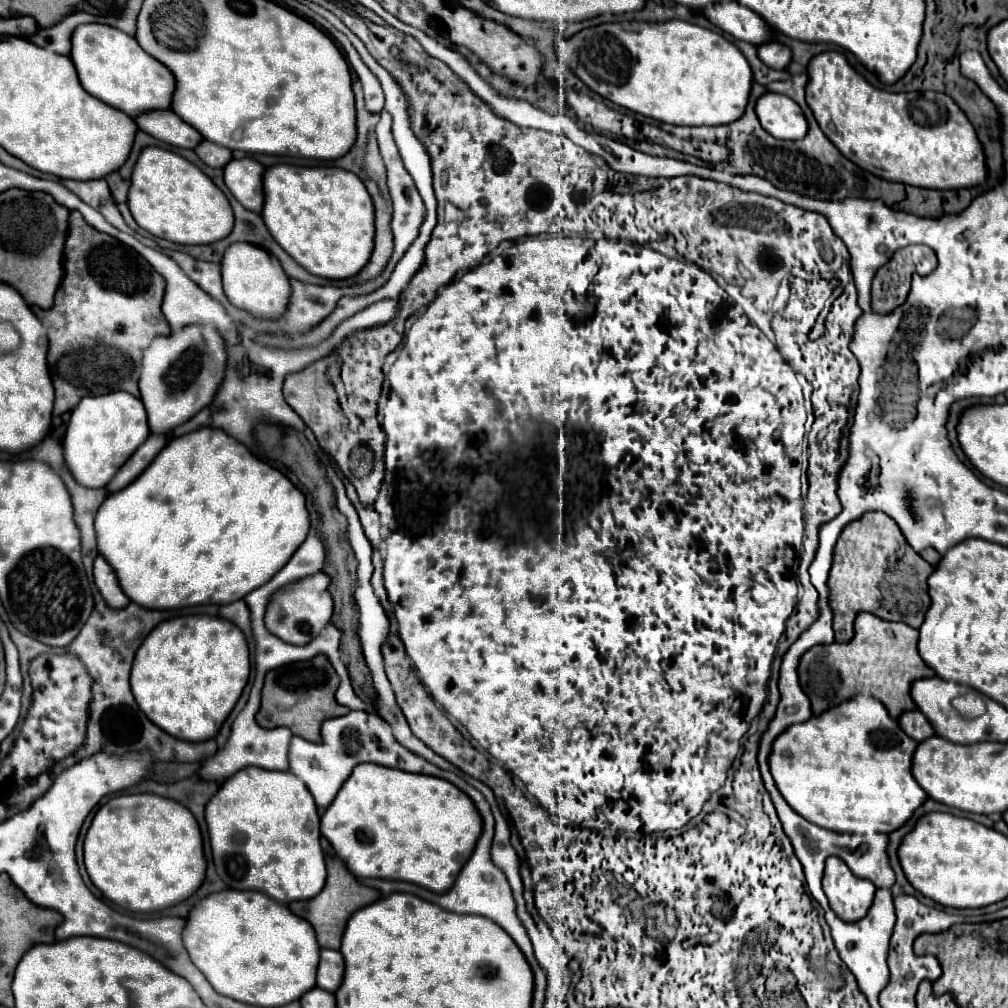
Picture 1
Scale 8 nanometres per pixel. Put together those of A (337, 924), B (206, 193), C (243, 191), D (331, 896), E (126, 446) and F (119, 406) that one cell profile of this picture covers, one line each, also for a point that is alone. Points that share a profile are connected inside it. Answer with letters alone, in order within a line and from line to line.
A D
B
C
E F

